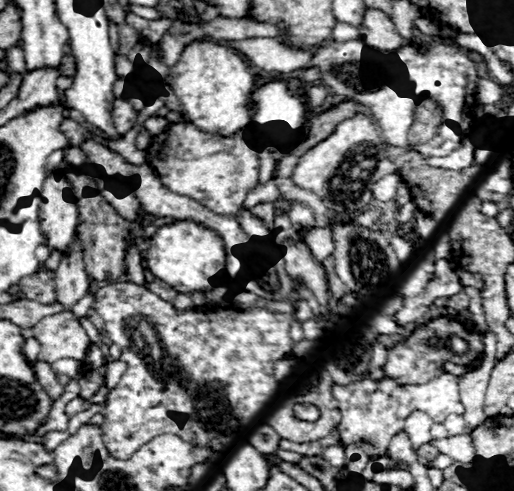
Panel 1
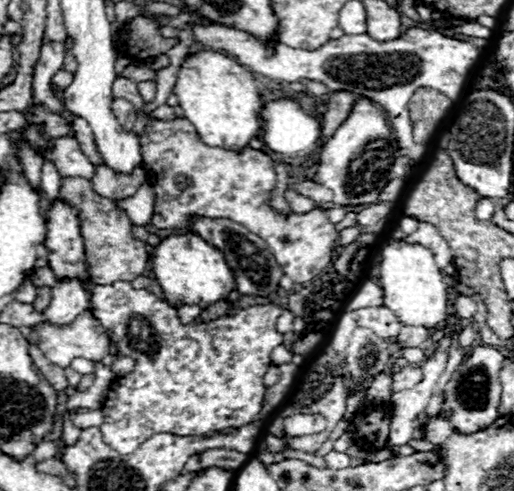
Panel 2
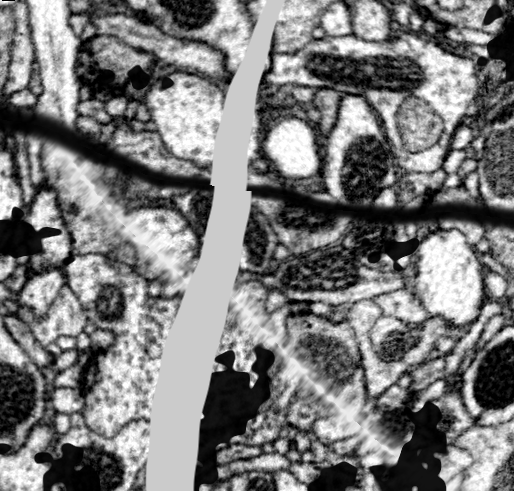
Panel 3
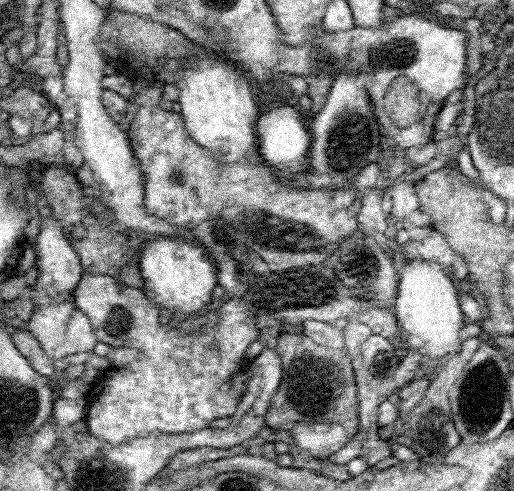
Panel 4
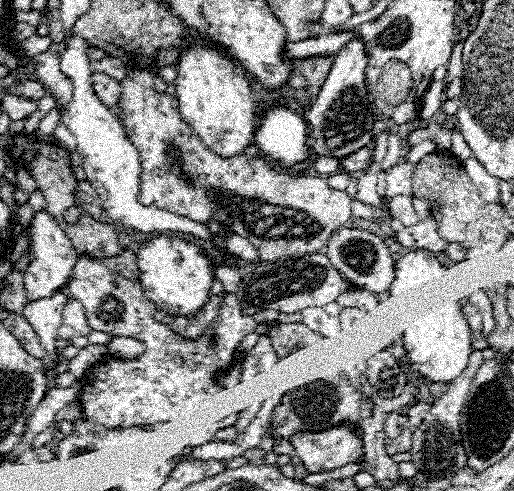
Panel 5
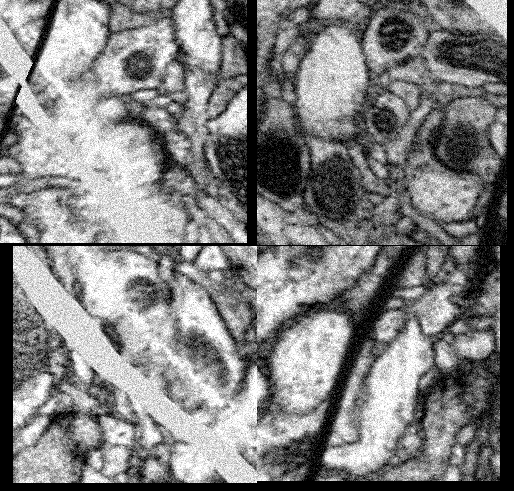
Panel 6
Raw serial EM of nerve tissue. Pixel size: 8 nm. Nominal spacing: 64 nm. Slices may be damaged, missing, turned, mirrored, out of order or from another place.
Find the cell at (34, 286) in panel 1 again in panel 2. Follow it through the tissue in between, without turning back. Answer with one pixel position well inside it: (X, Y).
(43, 295)

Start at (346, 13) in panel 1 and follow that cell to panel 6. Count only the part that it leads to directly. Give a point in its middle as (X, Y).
(210, 258)

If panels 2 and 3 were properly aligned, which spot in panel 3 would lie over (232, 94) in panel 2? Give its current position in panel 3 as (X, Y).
(199, 106)

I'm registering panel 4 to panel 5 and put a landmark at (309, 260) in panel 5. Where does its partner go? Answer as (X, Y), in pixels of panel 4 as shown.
(315, 274)

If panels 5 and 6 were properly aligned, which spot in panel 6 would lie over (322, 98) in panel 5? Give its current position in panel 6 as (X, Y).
(228, 348)

